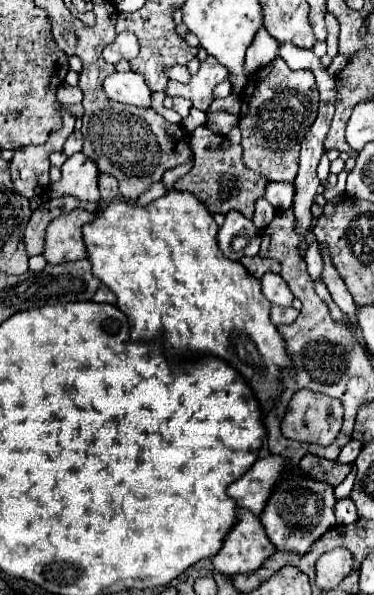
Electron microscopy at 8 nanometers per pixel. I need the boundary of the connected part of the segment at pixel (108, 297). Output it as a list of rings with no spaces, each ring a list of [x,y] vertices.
[[[101,285],[101,287],[97,289],[93,301],[97,301],[97,303],[113,303],[113,305],[115,305],[115,303],[117,303],[117,297],[115,297],[115,293],[113,293],[111,289],[107,289],[105,285]]]

